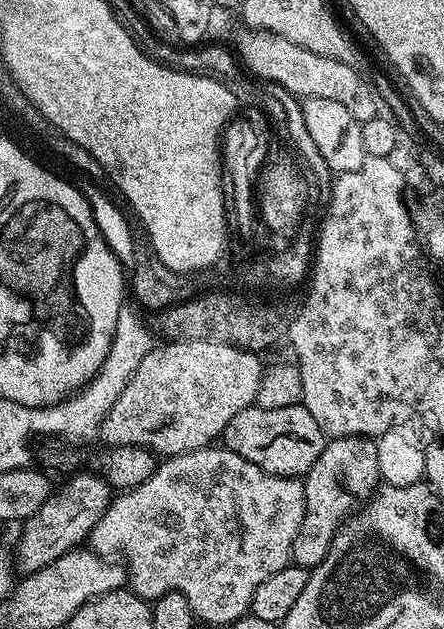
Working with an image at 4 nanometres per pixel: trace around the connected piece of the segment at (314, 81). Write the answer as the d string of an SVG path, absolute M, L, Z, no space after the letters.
M242 29L238 35L236 55L251 76L268 83L278 83L285 91L302 99L328 97L328 101L344 105L344 109L348 109L348 113L352 113L360 124L372 121L372 117L380 113L378 94L369 78L362 79L357 66L312 53L312 49L304 49L271 31Z

